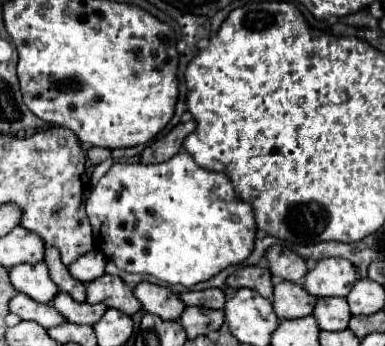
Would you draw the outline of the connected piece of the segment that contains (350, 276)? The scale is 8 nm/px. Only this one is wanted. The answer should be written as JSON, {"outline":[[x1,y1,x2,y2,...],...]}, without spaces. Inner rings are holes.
{"outline":[[324,258,312,268,304,278,304,288,322,298,326,296,346,296,356,284,356,268,344,258]]}

